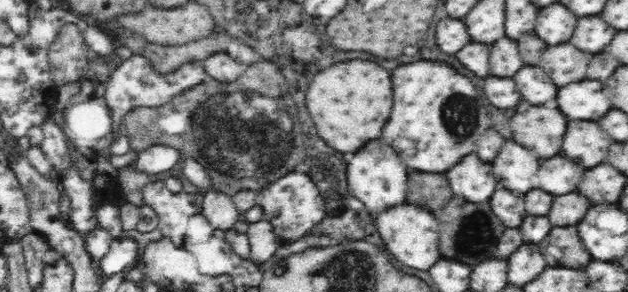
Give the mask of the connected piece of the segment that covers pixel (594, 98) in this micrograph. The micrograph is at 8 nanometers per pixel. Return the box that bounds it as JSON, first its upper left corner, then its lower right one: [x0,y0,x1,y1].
[558,81,610,121]

